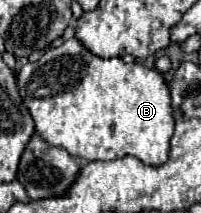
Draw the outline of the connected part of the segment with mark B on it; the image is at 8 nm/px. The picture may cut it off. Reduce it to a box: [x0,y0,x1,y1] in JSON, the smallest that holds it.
[19,38,175,166]

